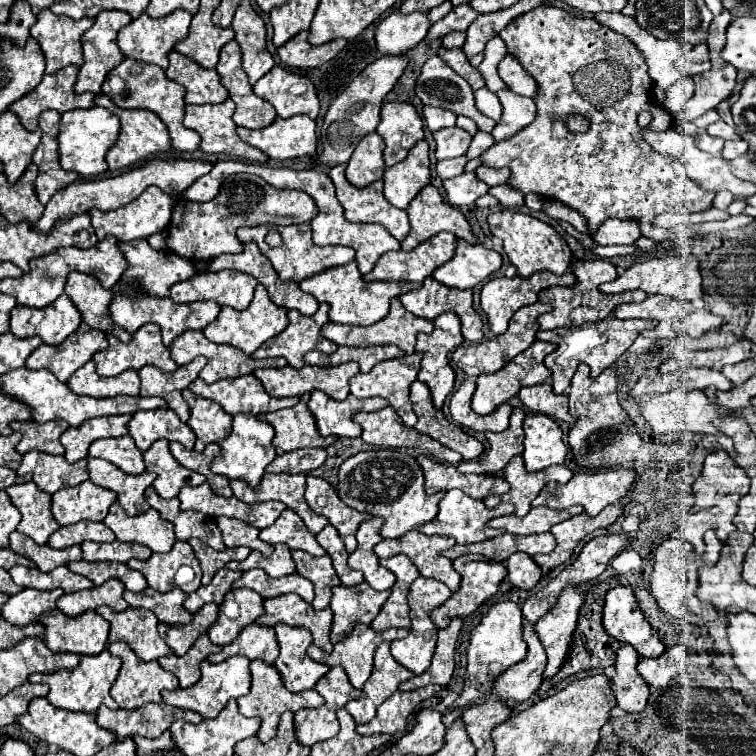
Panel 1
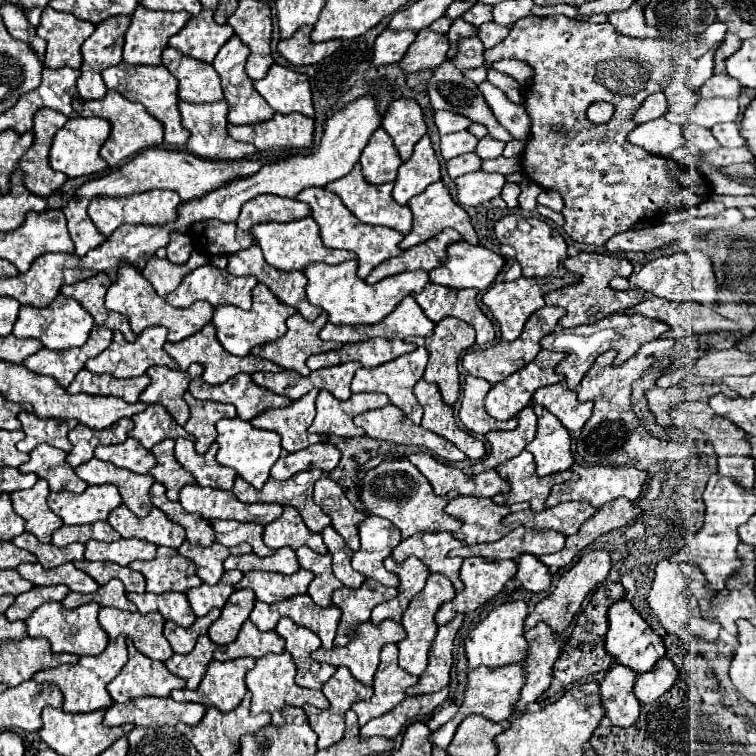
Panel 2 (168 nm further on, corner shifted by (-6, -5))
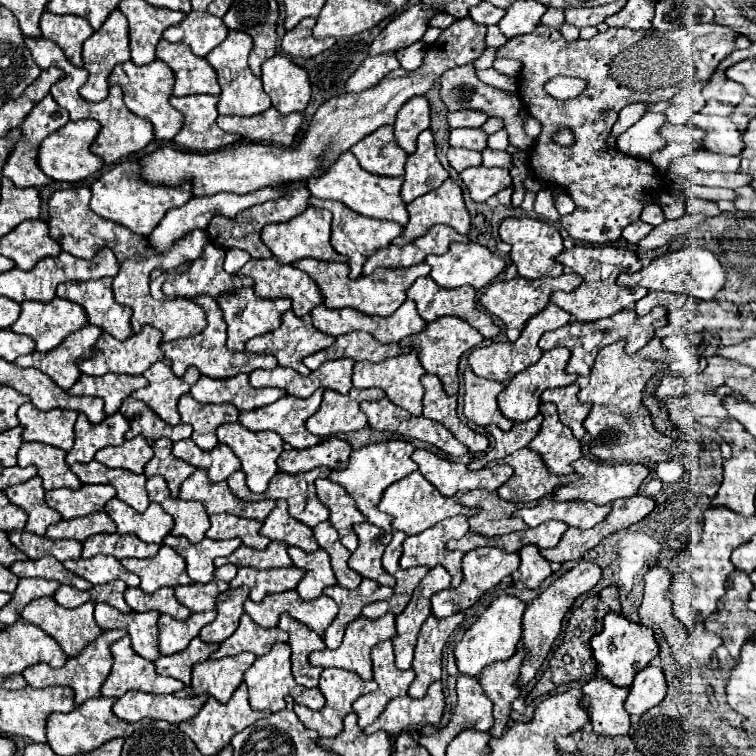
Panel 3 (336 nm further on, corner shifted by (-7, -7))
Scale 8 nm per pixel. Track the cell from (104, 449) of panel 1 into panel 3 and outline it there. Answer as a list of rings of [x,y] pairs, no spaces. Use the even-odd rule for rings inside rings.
[[[136,436],[126,440],[122,446],[108,446],[96,452],[96,460],[110,466],[110,468],[124,468],[134,474],[142,474],[148,460],[154,456],[152,446],[144,436]]]

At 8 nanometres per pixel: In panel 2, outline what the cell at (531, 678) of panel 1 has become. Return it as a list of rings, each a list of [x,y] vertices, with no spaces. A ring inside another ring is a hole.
[[[509,664],[509,666],[501,666],[495,670],[489,670],[485,666],[479,668],[467,668],[467,688],[463,694],[463,704],[459,706],[457,714],[453,720],[449,720],[445,726],[441,726],[439,730],[431,732],[429,742],[435,748],[447,748],[457,726],[471,714],[479,714],[491,722],[501,722],[501,720],[509,720],[513,714],[513,704],[519,698],[519,690],[523,686],[523,666],[521,664]]]

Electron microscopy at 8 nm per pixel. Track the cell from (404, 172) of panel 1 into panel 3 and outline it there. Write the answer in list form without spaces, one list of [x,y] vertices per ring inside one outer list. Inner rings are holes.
[[[424,130],[418,136],[418,148],[406,160],[406,174],[402,184],[402,200],[408,204],[414,198],[434,190],[448,178],[448,172],[442,168],[436,158],[434,138],[430,130]]]

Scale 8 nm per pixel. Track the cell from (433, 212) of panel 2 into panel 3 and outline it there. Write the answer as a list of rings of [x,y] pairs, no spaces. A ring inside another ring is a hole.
[[[448,178],[440,188],[416,198],[408,206],[410,220],[404,226],[402,236],[394,240],[396,246],[404,246],[428,232],[436,224],[448,224],[460,234],[470,232],[470,214],[462,200],[460,186]]]

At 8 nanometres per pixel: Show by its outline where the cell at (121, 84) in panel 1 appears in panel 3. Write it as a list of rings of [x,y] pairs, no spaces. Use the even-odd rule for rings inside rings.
[[[154,60],[148,66],[136,66],[132,62],[118,64],[112,70],[108,82],[110,84],[118,84],[122,88],[122,92],[124,92],[124,104],[126,104],[126,108],[130,112],[134,112],[136,116],[146,118],[146,120],[150,120],[154,124],[156,140],[174,140],[174,136],[184,126],[184,118],[168,102],[170,96],[172,96],[172,88],[174,88],[174,74],[172,74],[172,70],[162,60]]]

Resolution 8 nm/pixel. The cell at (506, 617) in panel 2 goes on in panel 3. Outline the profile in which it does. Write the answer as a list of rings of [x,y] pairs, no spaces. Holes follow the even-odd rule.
[[[500,596],[496,598],[484,614],[472,624],[472,628],[464,634],[464,638],[456,644],[454,654],[456,654],[456,664],[462,674],[470,676],[480,676],[480,672],[494,662],[508,660],[514,656],[516,646],[522,636],[522,614],[526,610],[526,604],[518,600],[516,596]]]

